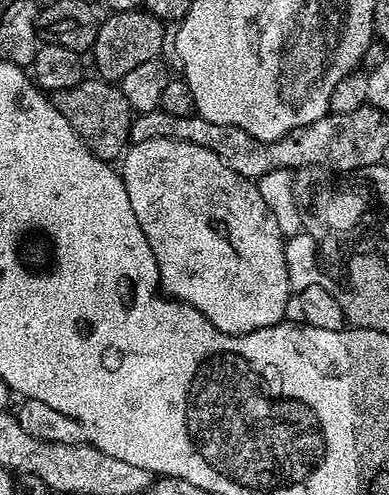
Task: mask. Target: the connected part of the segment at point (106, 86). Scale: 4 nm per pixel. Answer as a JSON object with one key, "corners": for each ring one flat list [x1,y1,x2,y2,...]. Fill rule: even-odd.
{"corners":[[86,77,75,88,52,91,53,106,71,124,83,145,104,162,112,163,113,158,120,159,130,145,129,129,135,114,129,109,127,96,123,96,120,85,106,82,100,77]]}

